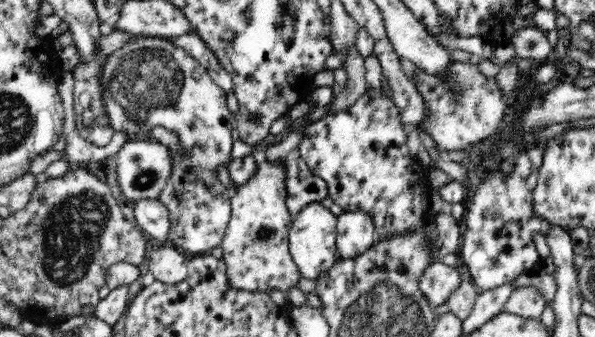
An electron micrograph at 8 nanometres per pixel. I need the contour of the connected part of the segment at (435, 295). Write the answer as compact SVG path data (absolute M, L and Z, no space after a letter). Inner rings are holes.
M439 261L427 266L418 277L417 289L431 307L439 307L446 303L447 297L457 287L461 278L454 268Z

